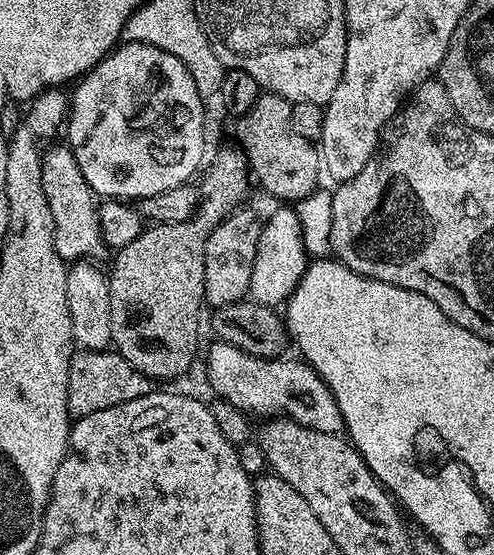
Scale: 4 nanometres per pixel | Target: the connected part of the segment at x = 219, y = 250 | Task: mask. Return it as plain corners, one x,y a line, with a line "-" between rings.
233,211
216,226
206,244
205,301
214,308
233,304
245,299
250,286
250,277
257,256
261,223
250,212

